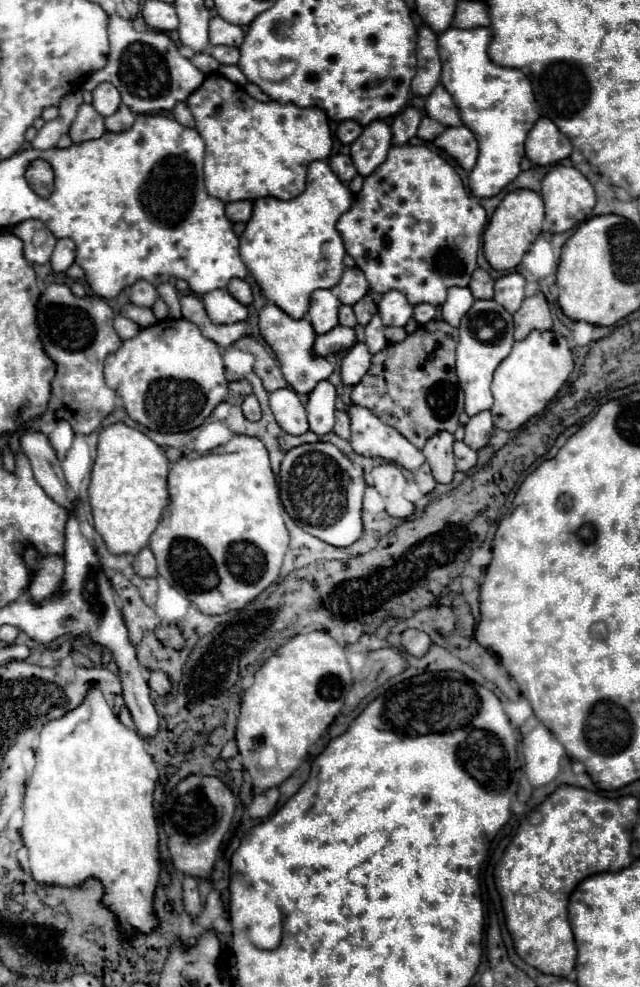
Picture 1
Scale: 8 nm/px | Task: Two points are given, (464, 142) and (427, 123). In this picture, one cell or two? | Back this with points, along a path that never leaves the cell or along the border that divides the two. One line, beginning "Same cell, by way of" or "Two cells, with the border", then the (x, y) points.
Two cells, with the border (432, 145), (433, 141), (438, 136), (440, 136), (442, 132), (444, 132), (445, 128)

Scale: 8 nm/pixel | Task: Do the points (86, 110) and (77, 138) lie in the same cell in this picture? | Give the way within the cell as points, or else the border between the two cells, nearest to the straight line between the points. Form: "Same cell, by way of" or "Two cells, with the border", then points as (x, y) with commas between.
Same cell, by way of (81, 125)

